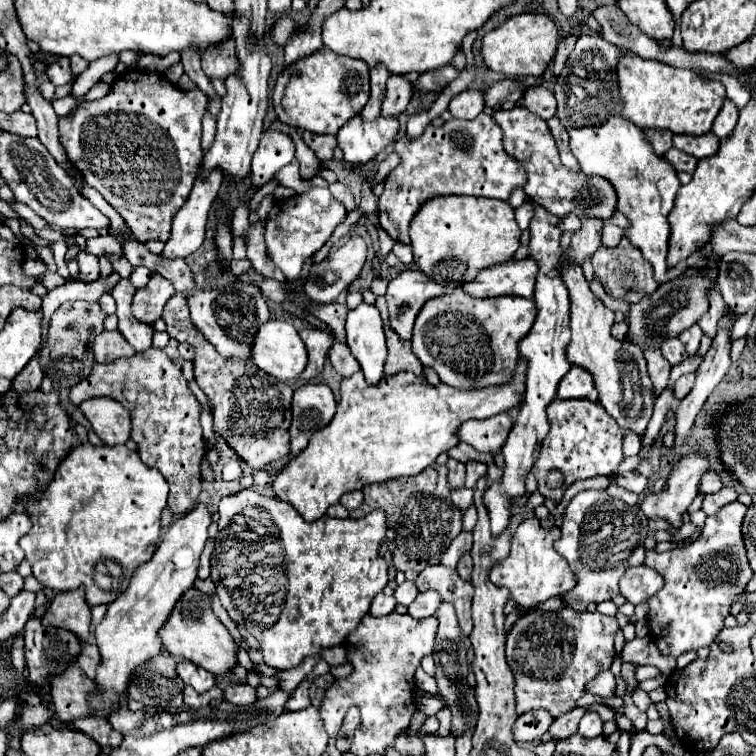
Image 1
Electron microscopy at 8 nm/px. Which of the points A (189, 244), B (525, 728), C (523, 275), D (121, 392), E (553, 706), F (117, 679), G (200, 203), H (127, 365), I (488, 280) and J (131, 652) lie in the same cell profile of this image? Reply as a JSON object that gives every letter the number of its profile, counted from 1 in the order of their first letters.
{"A":1,"B":2,"C":3,"D":4,"E":5,"F":6,"G":1,"H":4,"I":3,"J":6}

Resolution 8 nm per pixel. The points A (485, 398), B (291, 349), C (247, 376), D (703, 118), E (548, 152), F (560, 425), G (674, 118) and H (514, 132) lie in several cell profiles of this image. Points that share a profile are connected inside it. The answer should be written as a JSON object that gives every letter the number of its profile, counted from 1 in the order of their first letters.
{"A":1,"B":2,"C":3,"D":4,"E":5,"F":6,"G":4,"H":5}

